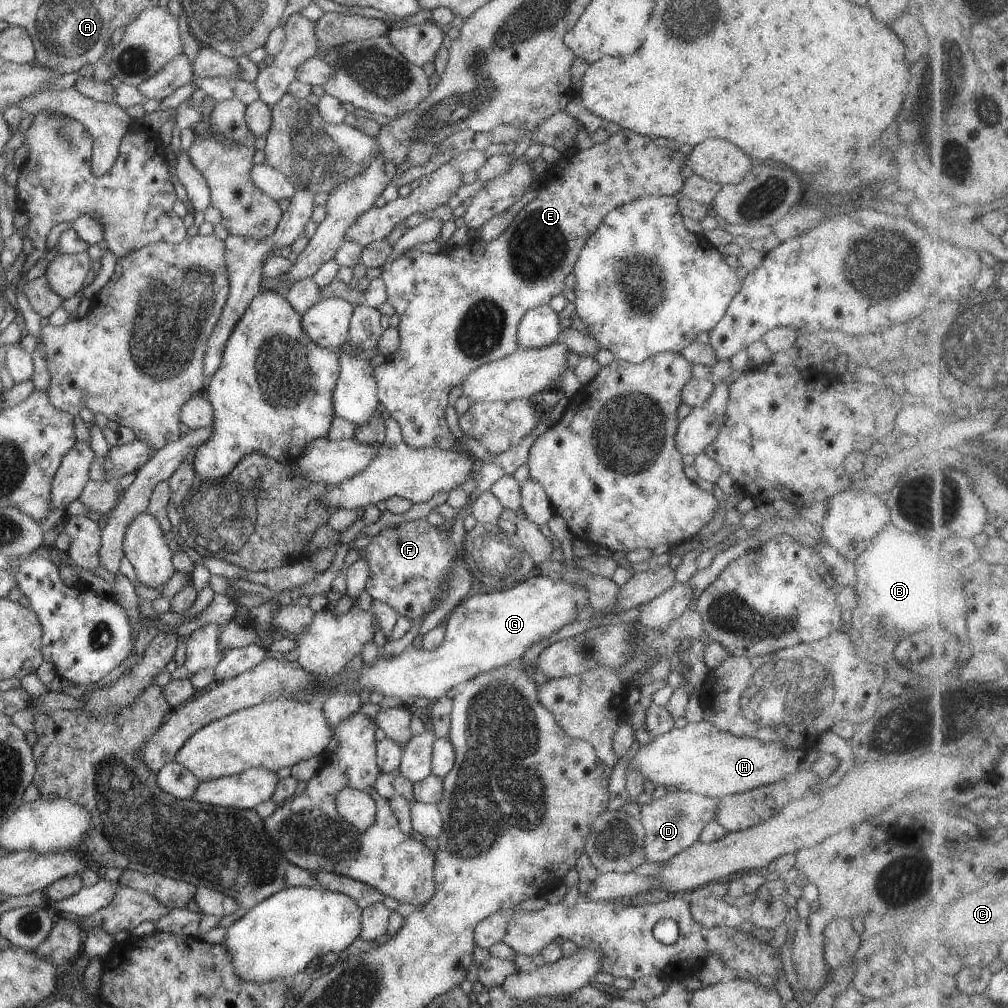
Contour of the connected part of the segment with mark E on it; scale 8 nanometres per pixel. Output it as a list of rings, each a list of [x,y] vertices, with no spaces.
[[[622,129],[608,136],[605,142],[593,143],[588,149],[578,149],[574,145],[560,152],[558,161],[539,181],[538,195],[533,198],[533,200],[530,200],[515,215],[511,224],[509,224],[497,238],[487,242],[482,241],[480,238],[473,238],[473,242],[467,242],[467,244],[464,243],[461,246],[444,248],[435,254],[409,249],[397,255],[391,262],[385,262],[379,268],[380,277],[386,288],[386,302],[393,307],[394,312],[399,316],[396,329],[398,330],[400,343],[397,350],[394,350],[380,366],[376,366],[373,369],[372,375],[376,380],[378,402],[383,404],[388,416],[399,425],[402,441],[407,446],[413,447],[414,449],[418,449],[419,447],[451,449],[456,446],[453,435],[447,428],[445,416],[443,416],[443,410],[445,410],[445,407],[448,405],[447,395],[449,394],[449,390],[454,386],[462,384],[464,378],[467,378],[467,375],[478,366],[500,359],[519,348],[516,330],[520,318],[525,314],[526,310],[536,307],[537,305],[547,305],[550,298],[553,298],[553,296],[565,290],[563,279],[573,270],[575,261],[587,238],[595,232],[595,229],[599,226],[603,217],[610,210],[641,197],[650,197],[653,195],[656,197],[660,197],[661,195],[667,195],[668,197],[673,196],[677,192],[680,192],[683,181],[692,173],[687,155],[683,155],[676,150],[671,150],[665,145],[663,147],[657,147],[650,138]]]

